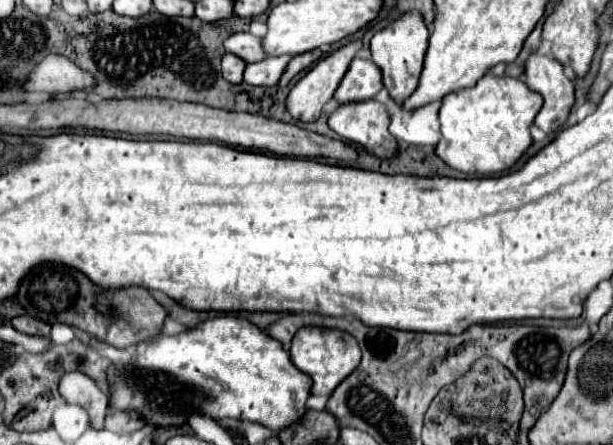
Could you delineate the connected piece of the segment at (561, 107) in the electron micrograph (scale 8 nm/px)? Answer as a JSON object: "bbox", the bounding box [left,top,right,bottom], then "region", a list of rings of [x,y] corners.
{"bbox":[525,50,573,132],"region":[[[533,50],[525,62],[525,84],[543,96],[543,106],[535,116],[535,124],[545,132],[555,132],[567,120],[573,106],[573,82],[565,76],[563,66]]]}

